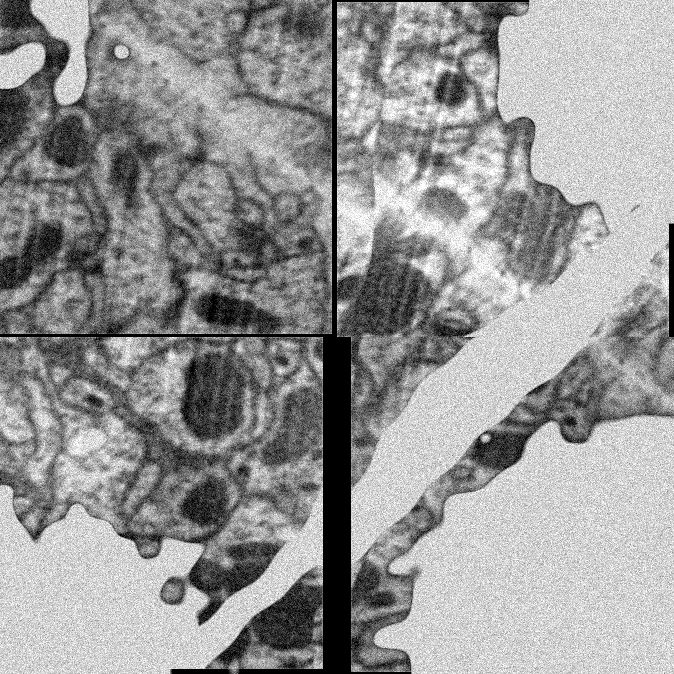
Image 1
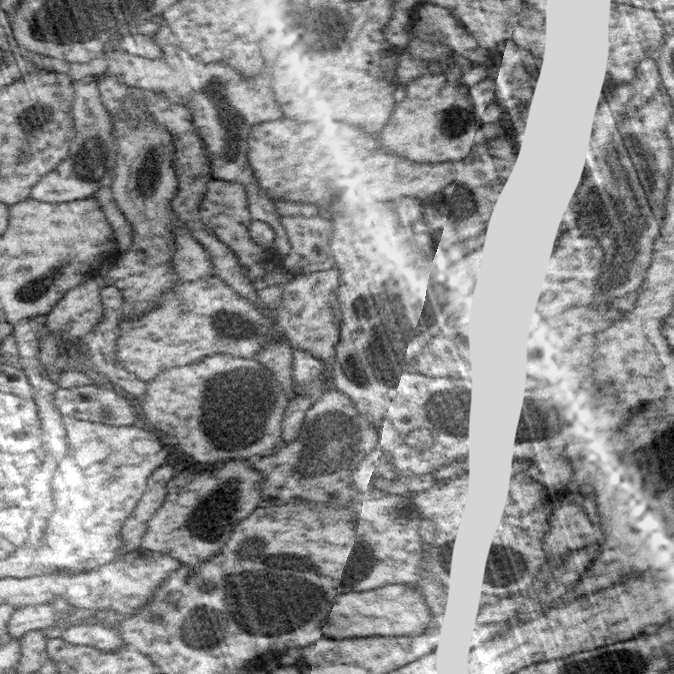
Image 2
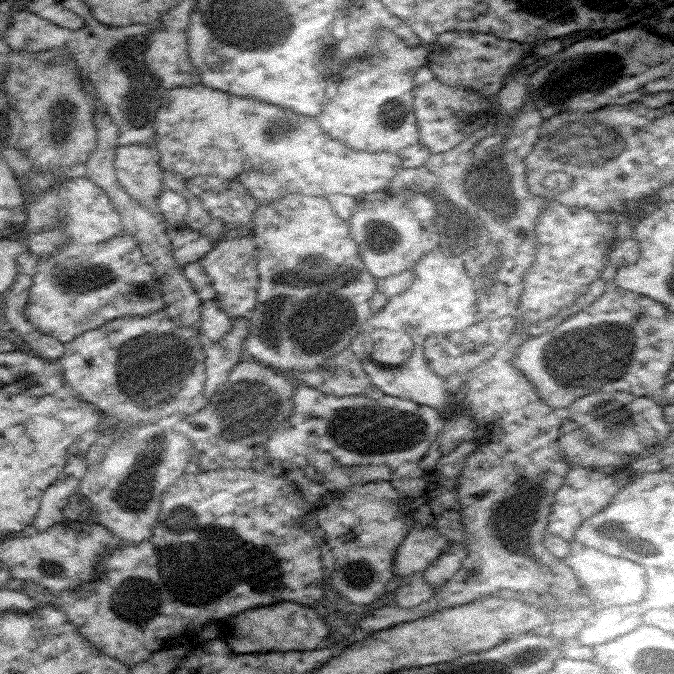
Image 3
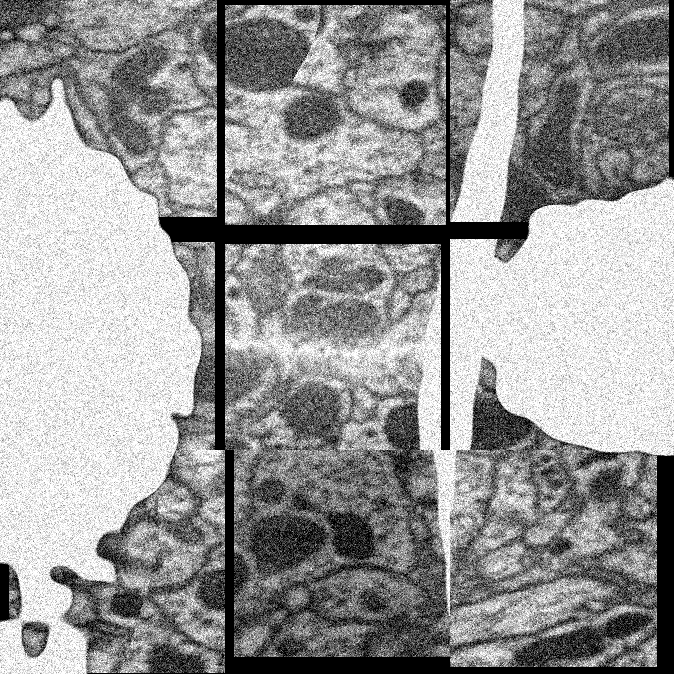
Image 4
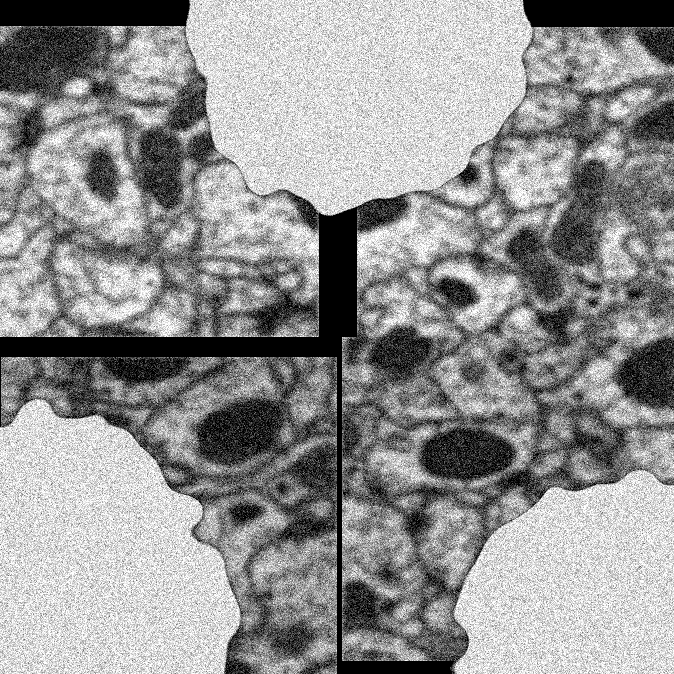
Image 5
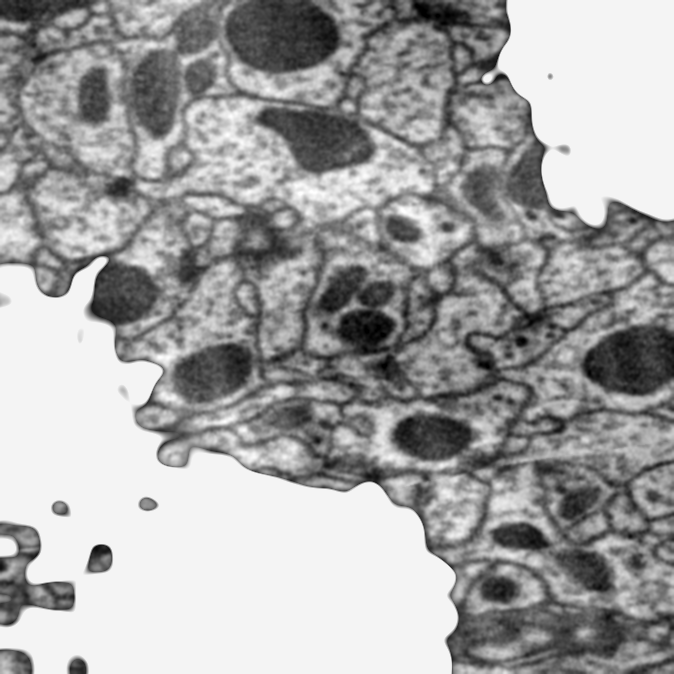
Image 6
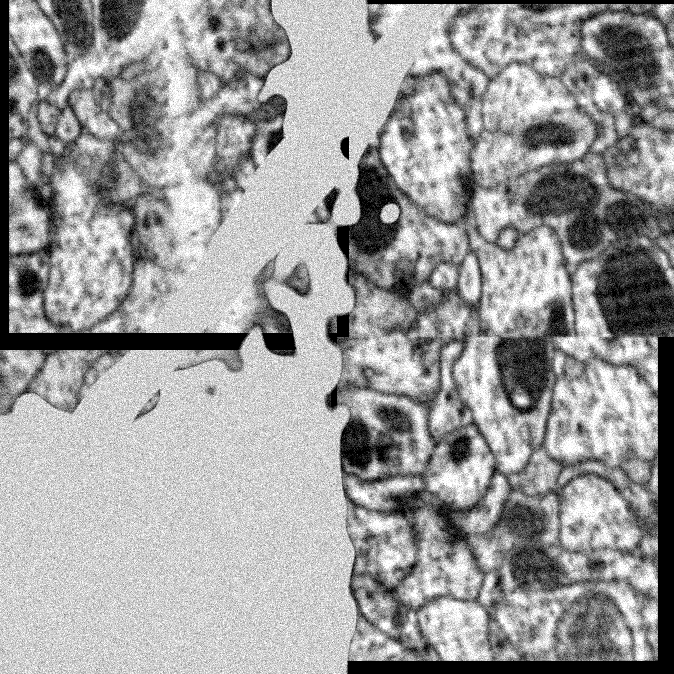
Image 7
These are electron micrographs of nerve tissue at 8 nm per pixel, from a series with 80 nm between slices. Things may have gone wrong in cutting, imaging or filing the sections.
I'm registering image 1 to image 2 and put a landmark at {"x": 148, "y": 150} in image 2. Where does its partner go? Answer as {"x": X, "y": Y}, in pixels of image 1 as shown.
{"x": 127, "y": 132}

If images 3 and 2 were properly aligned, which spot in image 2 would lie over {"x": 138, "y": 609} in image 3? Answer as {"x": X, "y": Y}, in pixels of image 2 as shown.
{"x": 207, "y": 638}

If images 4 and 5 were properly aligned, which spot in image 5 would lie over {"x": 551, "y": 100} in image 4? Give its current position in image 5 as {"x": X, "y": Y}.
{"x": 574, "y": 184}

